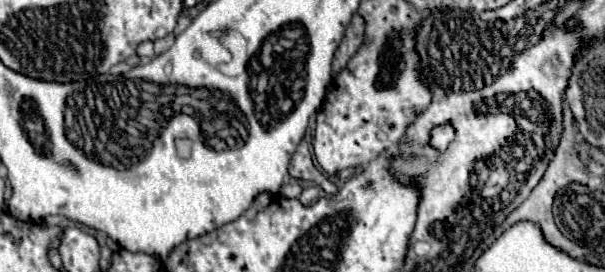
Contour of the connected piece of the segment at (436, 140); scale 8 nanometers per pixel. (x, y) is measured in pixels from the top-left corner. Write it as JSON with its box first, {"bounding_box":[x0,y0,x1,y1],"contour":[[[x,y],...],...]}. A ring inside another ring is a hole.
{"bounding_box":[431,125,453,149],"contour":[[[443,125],[443,127],[435,127],[433,131],[431,131],[431,145],[433,147],[437,147],[437,149],[447,149],[447,145],[451,143],[451,139],[453,139],[453,129],[451,129],[451,125]]]}

